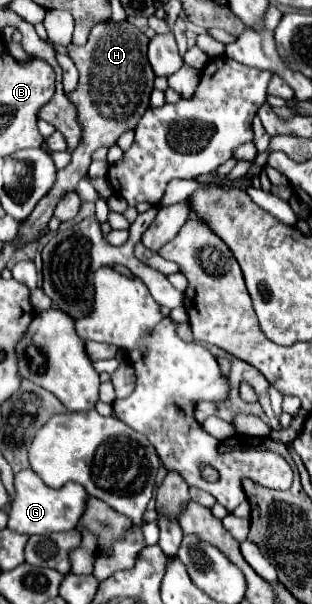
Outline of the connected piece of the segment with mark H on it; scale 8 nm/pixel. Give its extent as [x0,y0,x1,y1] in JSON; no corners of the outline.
[19,22,153,240]

